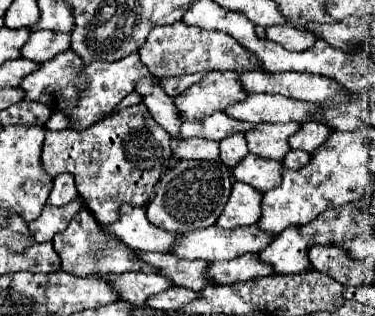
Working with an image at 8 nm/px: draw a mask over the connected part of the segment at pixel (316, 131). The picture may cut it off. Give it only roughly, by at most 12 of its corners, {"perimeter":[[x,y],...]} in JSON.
{"perimeter":[[303,123],[291,149],[313,153],[331,135],[325,123]]}

